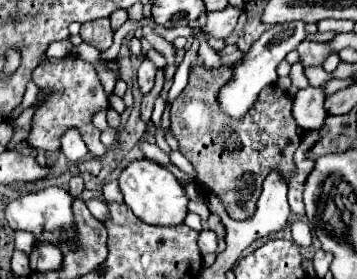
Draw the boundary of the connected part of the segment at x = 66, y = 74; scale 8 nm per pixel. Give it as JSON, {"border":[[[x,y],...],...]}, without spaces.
{"border":[[[66,56],[66,58],[50,58],[44,60],[32,74],[32,80],[36,82],[36,86],[50,90],[48,98],[42,100],[40,104],[34,106],[34,116],[32,116],[32,126],[28,132],[26,142],[32,148],[44,148],[44,150],[58,150],[58,142],[60,142],[60,134],[74,126],[82,132],[82,138],[90,150],[92,156],[102,156],[106,152],[106,146],[100,142],[100,130],[96,130],[96,126],[92,124],[92,116],[100,110],[108,110],[108,98],[106,92],[94,72],[94,68],[76,58],[76,56]]]}

